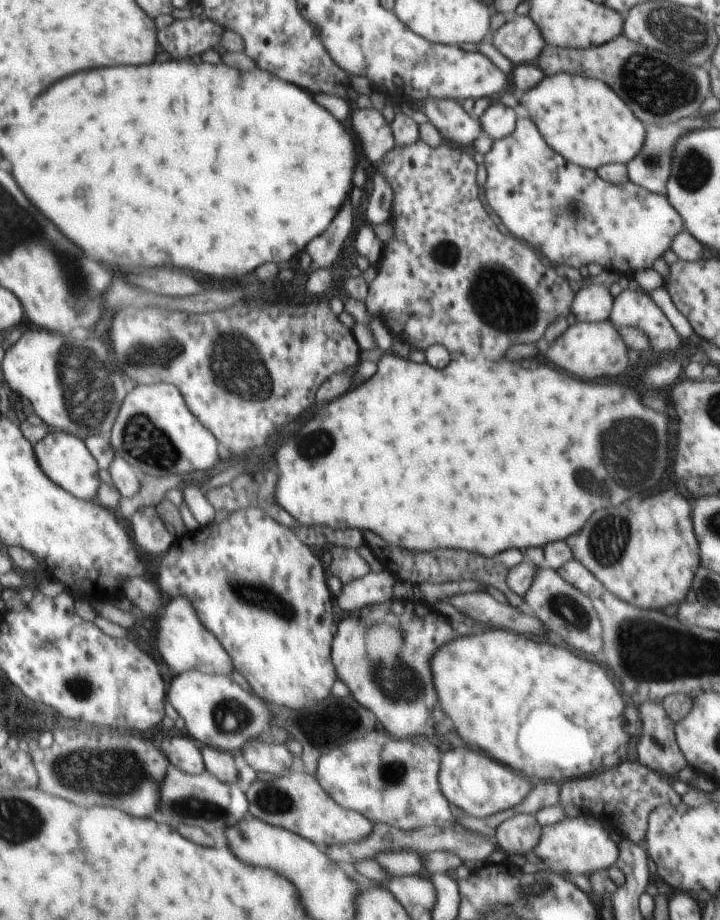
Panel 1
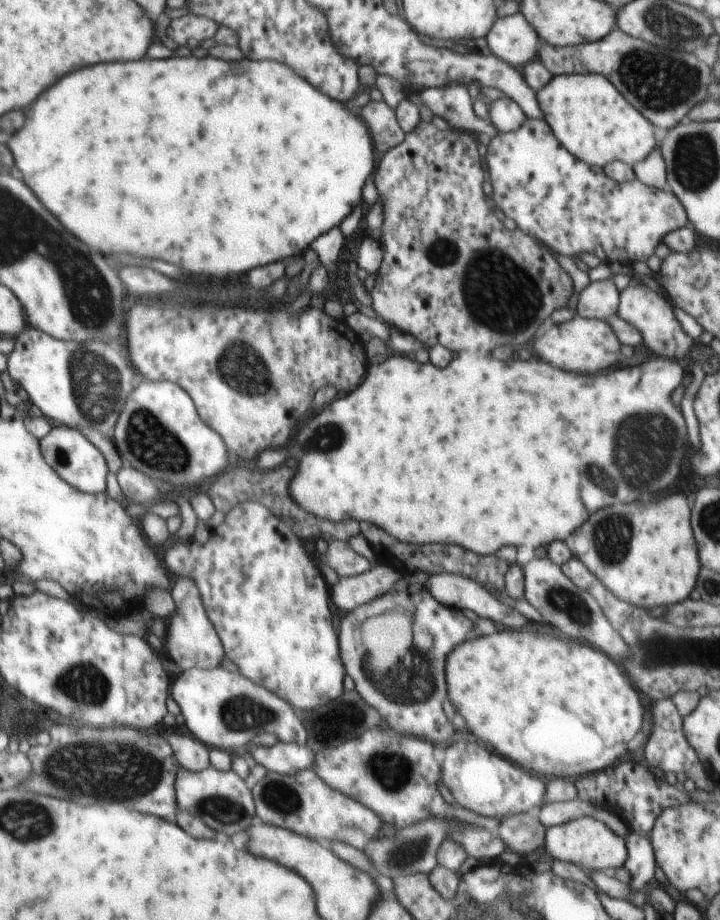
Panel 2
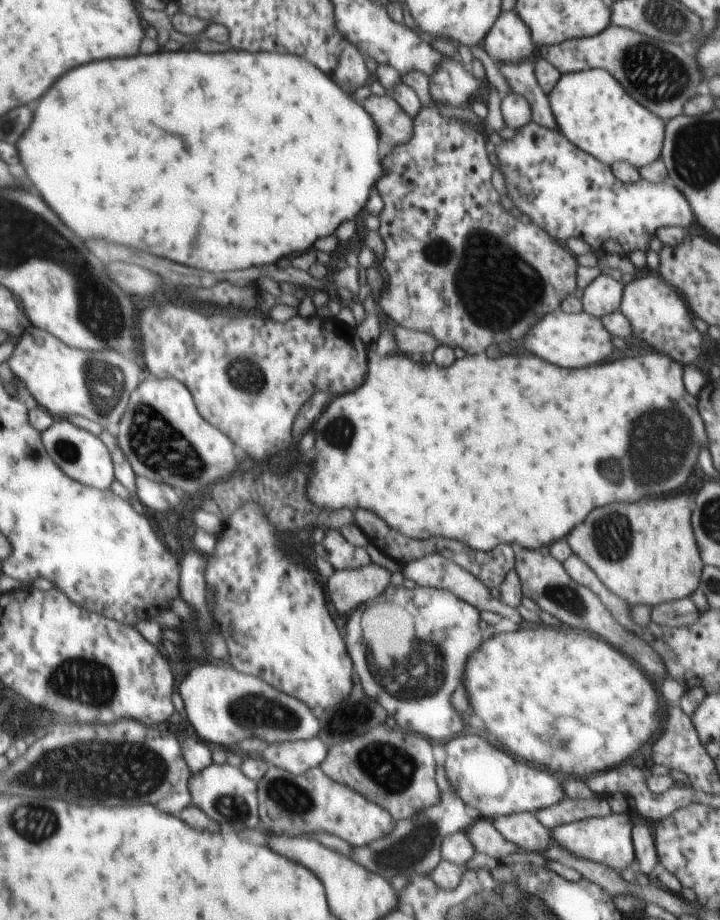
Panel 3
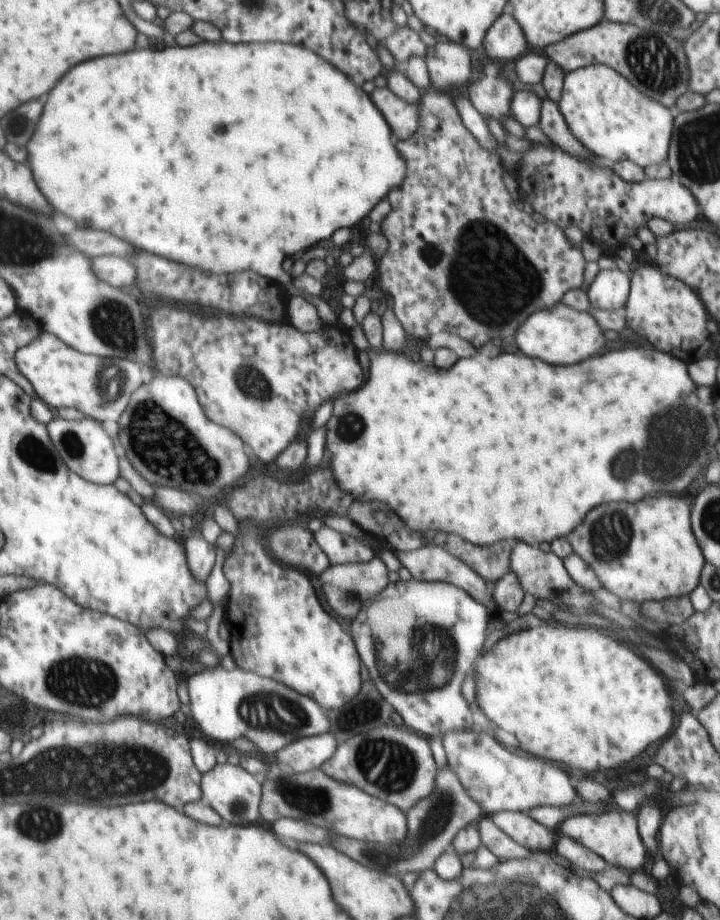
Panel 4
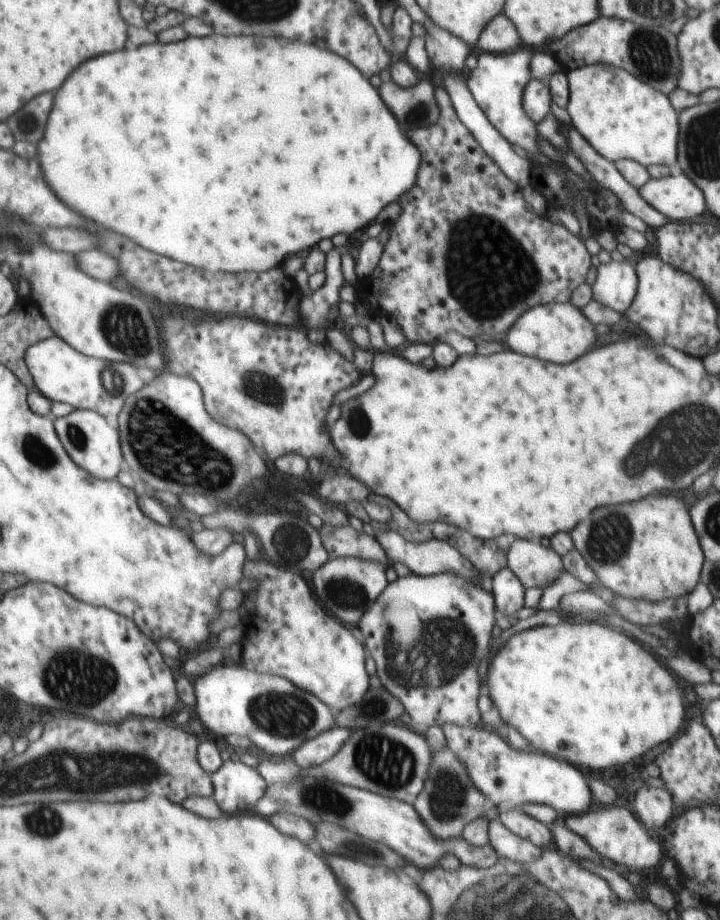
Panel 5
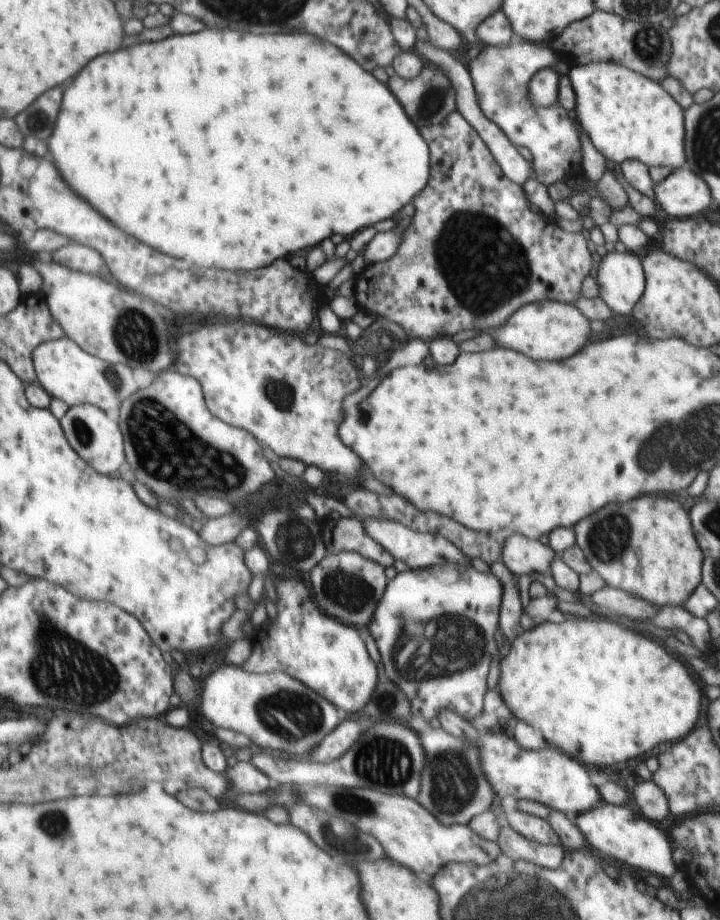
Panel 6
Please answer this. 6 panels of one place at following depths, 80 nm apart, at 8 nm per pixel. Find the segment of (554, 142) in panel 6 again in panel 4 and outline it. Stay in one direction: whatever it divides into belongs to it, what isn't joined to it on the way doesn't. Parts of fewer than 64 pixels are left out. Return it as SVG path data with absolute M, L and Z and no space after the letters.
M492 60L485 64L483 77L470 82L468 99L476 111L484 117L493 117L499 122L507 115L511 116L511 99L513 88L506 79L499 79L499 71L503 67L501 62Z

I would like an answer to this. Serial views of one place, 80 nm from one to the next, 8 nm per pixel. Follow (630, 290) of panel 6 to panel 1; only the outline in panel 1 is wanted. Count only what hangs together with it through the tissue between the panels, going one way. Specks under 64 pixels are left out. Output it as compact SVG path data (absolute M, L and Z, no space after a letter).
M590 284L575 294L571 312L577 322L608 321L613 308L613 297L608 288Z

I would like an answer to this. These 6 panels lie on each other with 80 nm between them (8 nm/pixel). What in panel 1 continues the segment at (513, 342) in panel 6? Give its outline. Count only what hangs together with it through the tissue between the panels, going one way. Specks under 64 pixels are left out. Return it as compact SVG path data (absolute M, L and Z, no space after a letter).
M576 322L560 338L552 342L552 346L542 348L541 353L546 358L566 370L568 374L574 374L582 380L594 380L594 378L616 378L620 376L628 366L629 348L622 340L622 336L617 332L611 322Z

